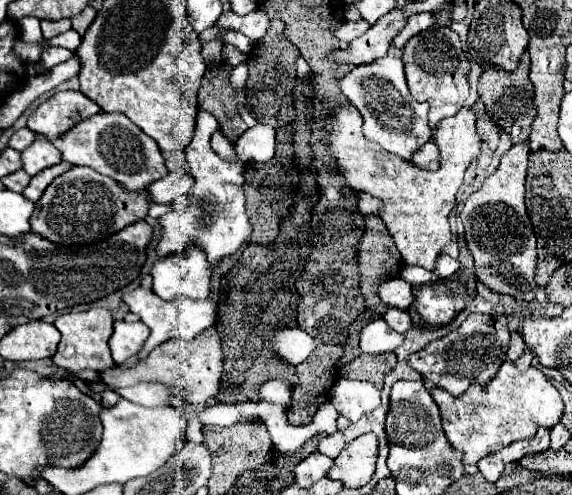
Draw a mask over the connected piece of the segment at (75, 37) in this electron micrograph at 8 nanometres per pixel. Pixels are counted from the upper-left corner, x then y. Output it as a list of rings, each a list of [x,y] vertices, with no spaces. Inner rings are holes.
[[[69,29],[67,33],[61,33],[61,35],[53,37],[53,39],[45,39],[45,41],[43,41],[45,47],[47,47],[47,45],[49,45],[49,47],[51,47],[51,45],[59,45],[59,47],[67,47],[67,49],[71,49],[71,51],[75,51],[79,43],[81,43],[81,37],[79,37],[79,33],[77,33],[75,29]]]

